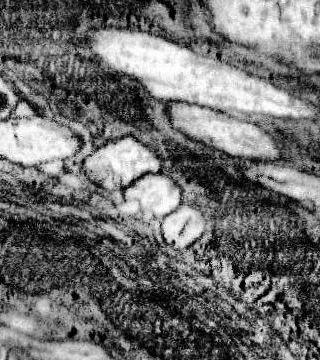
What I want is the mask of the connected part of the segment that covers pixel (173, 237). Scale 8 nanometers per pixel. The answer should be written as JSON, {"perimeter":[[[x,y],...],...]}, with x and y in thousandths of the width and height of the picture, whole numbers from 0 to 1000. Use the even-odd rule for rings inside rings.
{"perimeter":[[[569,567],[506,617],[506,656],[550,694],[613,672],[644,644],[650,611],[619,567]]]}

